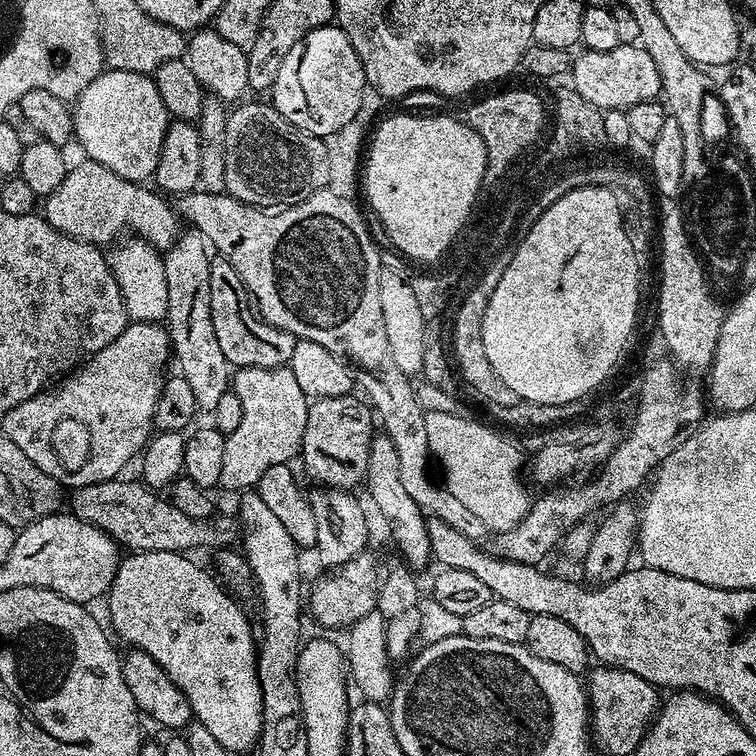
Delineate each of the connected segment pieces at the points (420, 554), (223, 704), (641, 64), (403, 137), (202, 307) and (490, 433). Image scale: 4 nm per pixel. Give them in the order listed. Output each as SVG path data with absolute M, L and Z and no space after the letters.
M383 434L373 435L370 442L370 458L368 459L368 475L366 477L366 489L368 496L372 499L374 507L380 511L382 519L388 523L388 532L400 551L399 559L407 567L413 570L424 568L433 563L432 551L430 550L430 536L428 534L428 520L424 511L406 494L402 486L402 478L398 463L398 450L394 450L394 442Z
M132 552L125 555L121 559L116 576L112 579L106 593L106 601L108 600L108 620L112 623L111 631L117 637L128 643L133 649L150 654L150 658L154 658L154 662L158 662L158 666L162 666L166 670L166 674L175 682L184 692L192 692L192 696L220 696L220 712L228 712L228 740L236 740L236 754L246 754L253 751L254 745L257 743L260 734L260 719L262 718L262 694L260 693L260 679L256 673L256 657L258 655L257 637L252 637L252 624L248 621L246 613L240 609L241 601L237 597L229 594L222 587L219 579L211 571L208 572L200 564L192 561L191 555L183 552Z
M619 44L614 50L609 52L589 52L587 50L581 51L581 56L578 55L573 59L572 66L570 69L570 77L572 76L571 83L574 85L576 92L582 94L582 98L586 101L590 101L595 108L601 110L607 110L610 108L623 108L625 110L634 107L638 102L646 102L647 100L657 99L661 95L660 90L660 75L658 74L658 66L654 66L654 58L650 58L650 54L643 46L637 46L636 44Z
M403 114L404 116L388 116L376 128L372 136L372 145L366 148L366 159L362 164L362 192L368 195L368 204L376 211L380 224L384 227L386 235L392 239L391 247L397 253L402 249L408 250L409 261L415 256L436 256L440 248L448 244L449 236L456 232L456 224L464 220L464 212L468 212L468 204L472 204L472 192L476 192L476 184L480 184L480 168L484 168L484 148L480 148L482 138L463 119L455 120L449 114Z
M189 227L181 231L163 253L166 270L166 298L168 299L166 327L168 338L172 342L171 355L174 357L174 364L180 367L177 368L178 375L186 378L187 384L190 385L197 409L204 414L210 414L216 409L222 394L230 391L230 381L234 375L234 369L229 364L226 354L222 354L222 346L218 346L218 337L214 334L214 318L210 318L210 266L213 257L208 256L208 252L210 253L210 245L204 235L197 228Z
M429 409L425 411L426 434L435 461L440 461L444 472L444 487L447 491L468 507L469 511L485 522L493 533L508 532L525 516L530 507L530 496L527 496L521 482L522 454L519 448L502 435L486 425L464 418L450 412Z

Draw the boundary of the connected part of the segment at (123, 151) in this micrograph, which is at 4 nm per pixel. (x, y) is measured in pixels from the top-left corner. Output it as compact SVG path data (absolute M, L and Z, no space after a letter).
M115 70L101 72L100 76L94 78L94 82L90 82L90 86L86 86L86 90L82 90L82 94L76 97L72 108L74 140L75 143L80 143L83 155L114 170L114 174L137 182L147 181L158 166L159 154L163 148L169 123L168 108L162 102L162 94L158 94L155 79L143 72Z

